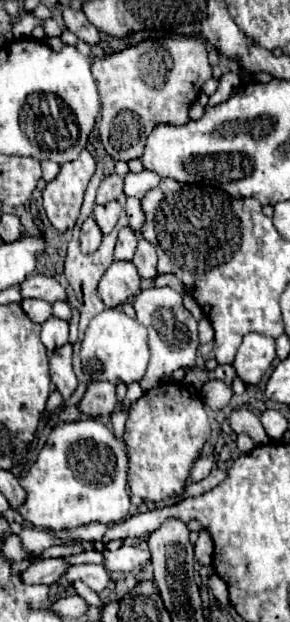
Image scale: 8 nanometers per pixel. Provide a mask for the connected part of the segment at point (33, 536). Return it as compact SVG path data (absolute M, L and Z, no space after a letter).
M23 528L23 532L19 536L21 536L25 552L31 556L39 556L45 548L49 548L53 544L63 544L59 540L53 540L47 534L47 530L41 530L41 528Z

